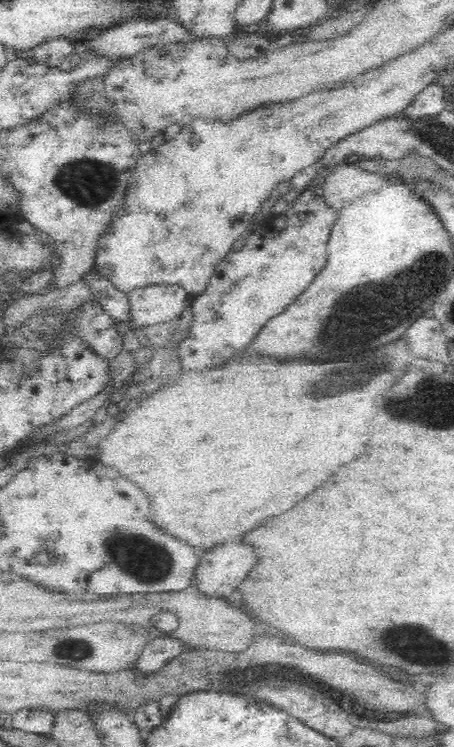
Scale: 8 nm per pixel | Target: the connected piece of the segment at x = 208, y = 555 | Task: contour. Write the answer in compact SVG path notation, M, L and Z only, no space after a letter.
M226 542L199 552L199 564L193 571L193 582L209 597L228 596L250 574L256 554L242 542Z

